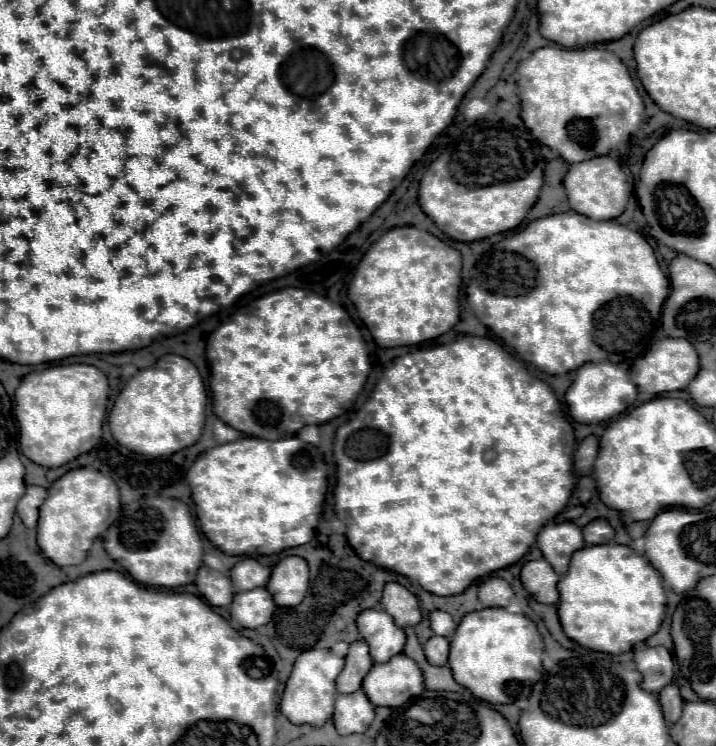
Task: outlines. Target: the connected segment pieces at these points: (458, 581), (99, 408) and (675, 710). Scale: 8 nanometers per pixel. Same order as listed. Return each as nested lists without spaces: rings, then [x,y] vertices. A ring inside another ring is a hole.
[[[461,336],[451,344],[439,344],[433,348],[419,348],[405,356],[395,358],[381,380],[375,386],[377,392],[363,404],[359,414],[337,428],[333,454],[337,464],[337,485],[334,491],[335,514],[347,526],[347,540],[353,550],[369,562],[375,562],[381,568],[393,570],[407,576],[411,582],[417,582],[423,590],[437,596],[455,596],[461,594],[473,580],[497,572],[505,566],[519,562],[529,546],[535,542],[537,532],[547,520],[557,516],[567,506],[573,490],[573,448],[575,436],[573,426],[561,412],[561,404],[555,398],[553,390],[531,376],[523,362],[515,360],[501,344],[491,338]],[[403,360],[415,360],[413,366],[405,366]]]
[[[87,364],[51,366],[31,372],[15,392],[21,452],[35,464],[57,468],[97,446],[107,406],[107,376]]]
[[[669,684],[665,686],[661,692],[659,692],[659,702],[661,702],[661,708],[663,708],[663,714],[665,714],[665,720],[667,724],[673,724],[679,720],[681,716],[681,708],[683,708],[683,698],[679,694],[679,688],[675,684]]]

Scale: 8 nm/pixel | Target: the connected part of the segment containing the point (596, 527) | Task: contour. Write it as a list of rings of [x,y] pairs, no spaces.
[[[599,518],[599,520],[589,522],[589,524],[583,528],[583,536],[585,536],[585,542],[587,542],[587,544],[607,544],[607,542],[613,540],[615,532],[613,532],[613,528],[609,526],[607,520]]]

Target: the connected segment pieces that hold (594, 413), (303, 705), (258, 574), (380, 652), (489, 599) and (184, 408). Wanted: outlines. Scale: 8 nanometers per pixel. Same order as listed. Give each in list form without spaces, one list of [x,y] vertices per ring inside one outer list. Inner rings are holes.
[[[613,362],[583,364],[577,370],[575,382],[565,392],[569,414],[575,422],[581,422],[581,424],[595,424],[595,422],[603,422],[613,416],[619,416],[621,412],[625,412],[635,404],[635,398],[637,398],[637,386],[629,380],[629,372]]]
[[[311,648],[299,654],[287,686],[281,696],[281,712],[291,724],[309,724],[321,728],[333,716],[333,702],[337,696],[335,680],[343,668],[343,658],[325,648]]]
[[[245,558],[241,562],[237,562],[231,572],[229,572],[229,578],[235,586],[237,592],[243,592],[243,590],[253,590],[253,588],[259,588],[259,586],[265,586],[267,580],[269,580],[269,568],[261,566],[257,560],[253,558]]]
[[[381,608],[359,612],[357,628],[369,644],[373,662],[391,660],[405,646],[405,632],[397,624],[393,624],[393,618]]]
[[[497,576],[485,578],[479,586],[479,600],[483,606],[507,606],[513,598],[511,586]]]
[[[167,354],[155,366],[137,372],[115,400],[109,414],[113,438],[143,456],[171,456],[193,446],[205,424],[207,394],[197,368],[181,356]]]

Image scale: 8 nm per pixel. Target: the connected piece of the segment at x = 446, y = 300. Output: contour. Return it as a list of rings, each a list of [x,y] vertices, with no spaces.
[[[403,226],[389,230],[369,248],[369,252],[359,262],[355,278],[349,286],[349,298],[357,306],[357,314],[369,328],[375,342],[381,348],[395,348],[433,341],[441,334],[449,332],[459,320],[459,286],[461,254],[425,230],[419,230],[415,226]]]

